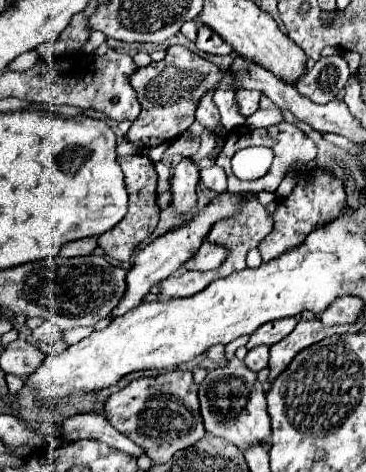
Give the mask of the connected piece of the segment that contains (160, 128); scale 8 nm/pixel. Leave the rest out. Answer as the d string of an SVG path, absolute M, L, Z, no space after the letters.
M171 46L167 50L165 60L151 62L149 66L139 68L133 74L131 84L137 90L137 98L143 110L139 118L133 122L125 138L141 148L159 146L167 140L179 138L195 122L195 110L203 94L207 90L215 90L223 76L225 76L225 70L189 52L185 46Z

